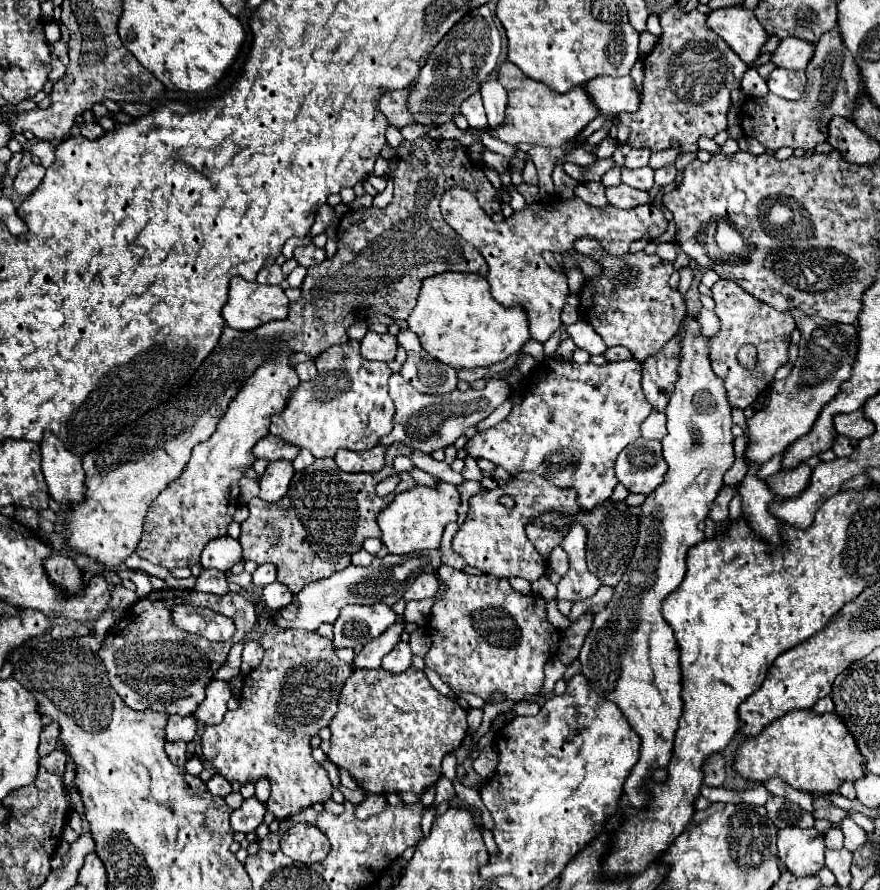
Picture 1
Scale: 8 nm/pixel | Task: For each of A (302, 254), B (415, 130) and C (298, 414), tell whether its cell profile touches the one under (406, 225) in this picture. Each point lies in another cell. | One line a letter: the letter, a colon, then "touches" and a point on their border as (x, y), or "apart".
A: touches (316, 263)
B: touches (414, 139)
C: touches (331, 345)

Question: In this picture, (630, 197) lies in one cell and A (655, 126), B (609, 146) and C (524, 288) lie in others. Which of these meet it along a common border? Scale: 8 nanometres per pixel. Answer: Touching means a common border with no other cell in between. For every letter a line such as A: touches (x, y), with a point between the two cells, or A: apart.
A: apart
B: apart
C: touches (627, 209)

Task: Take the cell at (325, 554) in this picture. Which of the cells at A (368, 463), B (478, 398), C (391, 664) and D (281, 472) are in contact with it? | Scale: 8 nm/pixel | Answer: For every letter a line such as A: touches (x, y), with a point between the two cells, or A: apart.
A: touches (361, 472)
B: touches (402, 443)
C: apart
D: touches (283, 496)

